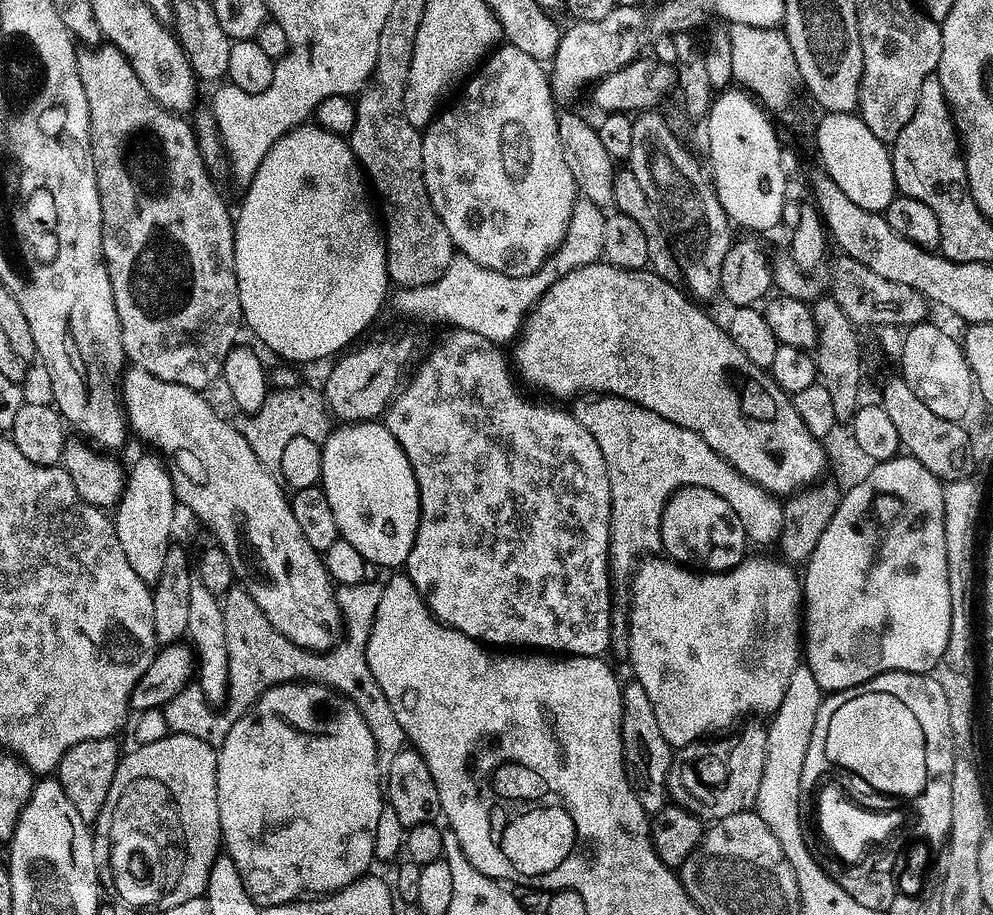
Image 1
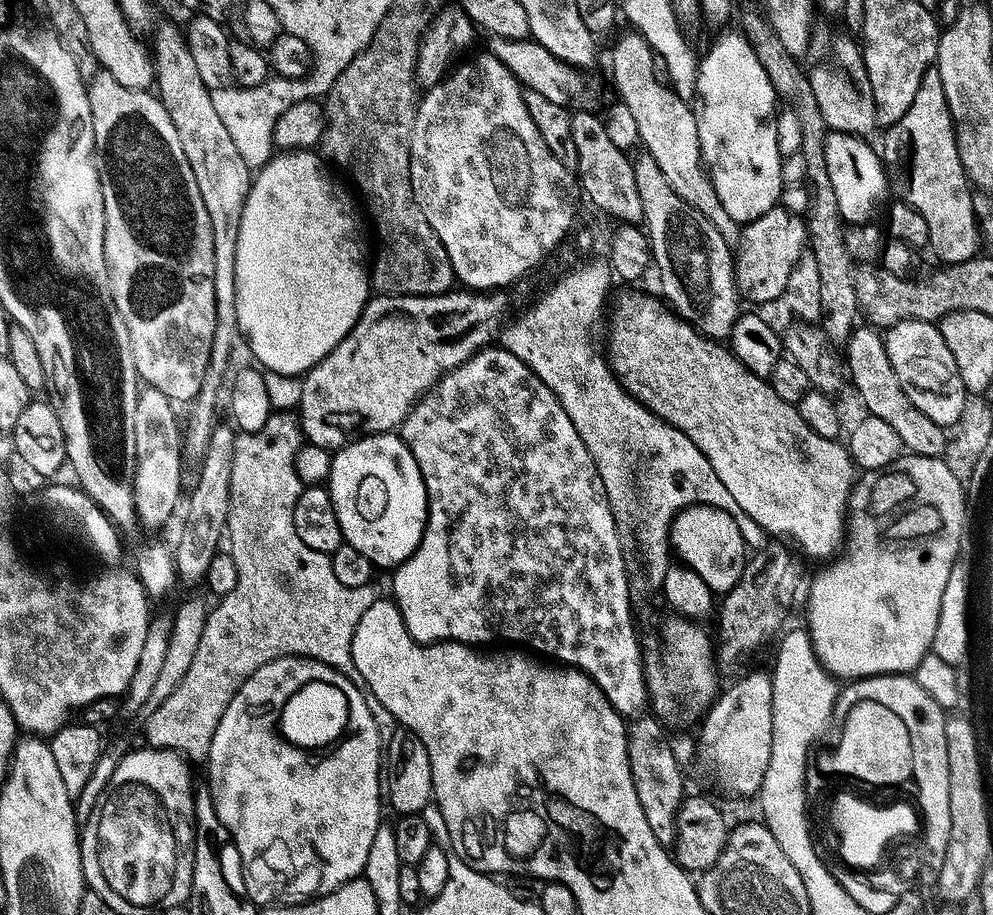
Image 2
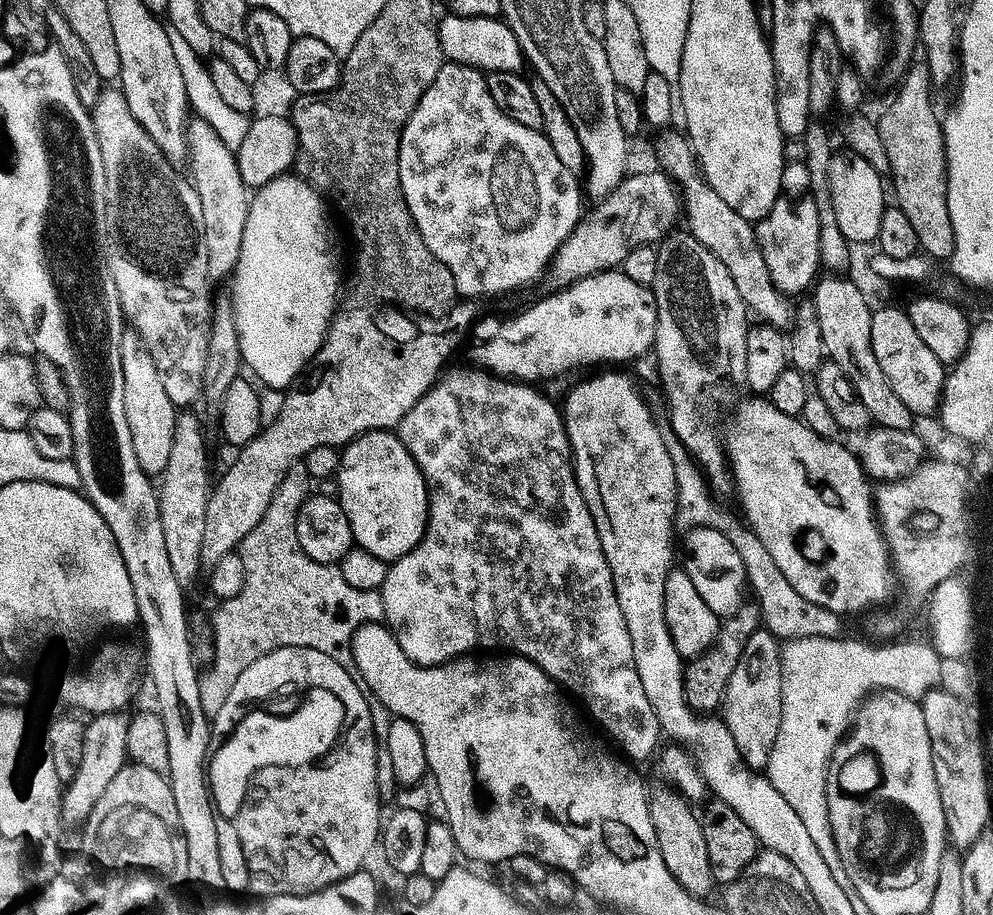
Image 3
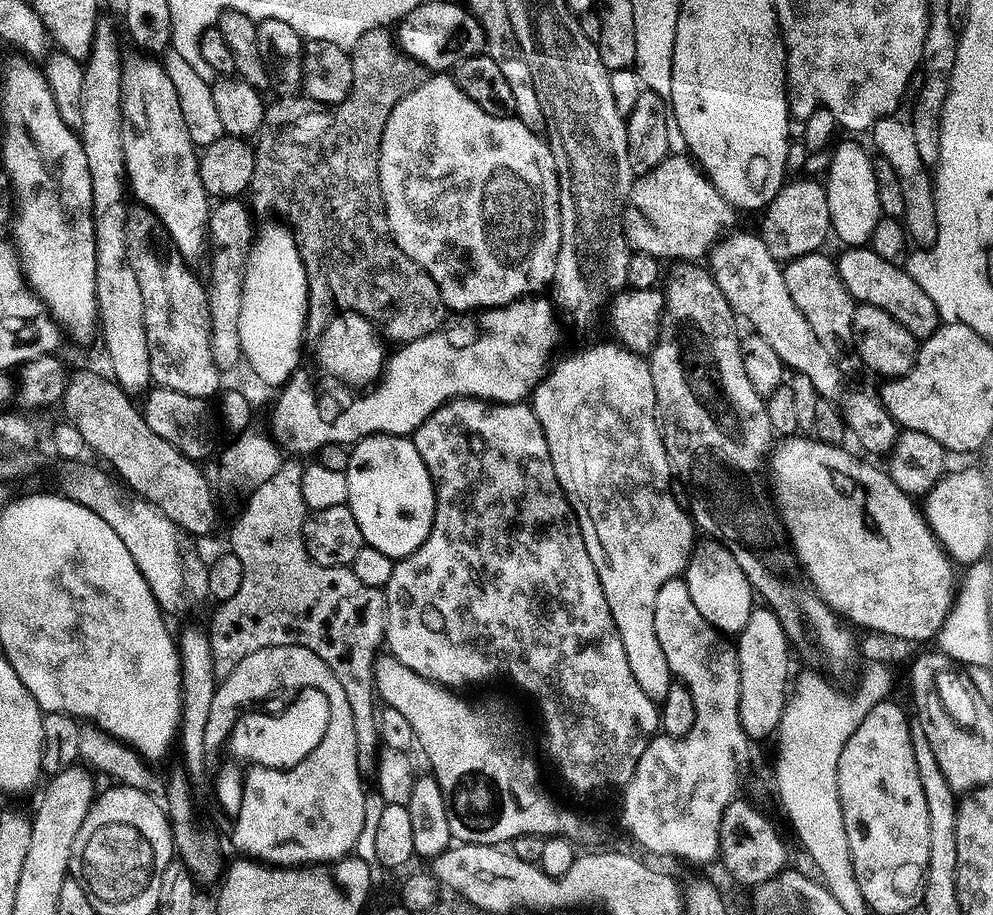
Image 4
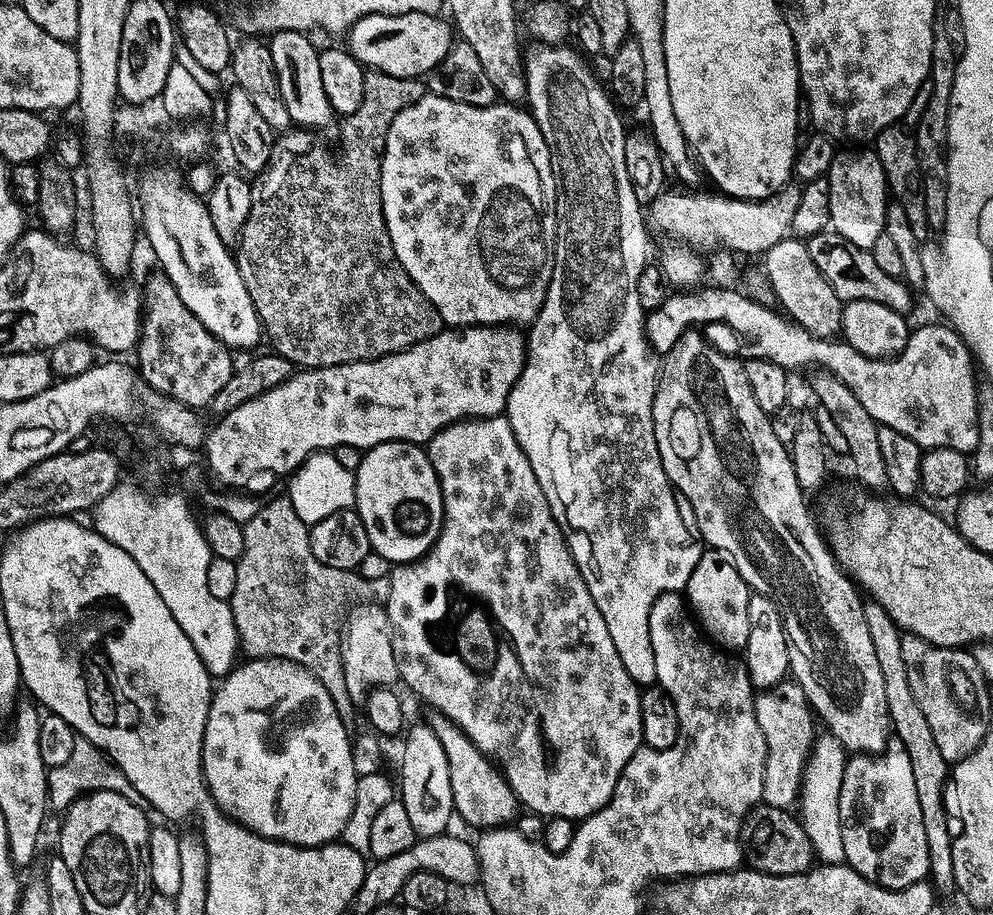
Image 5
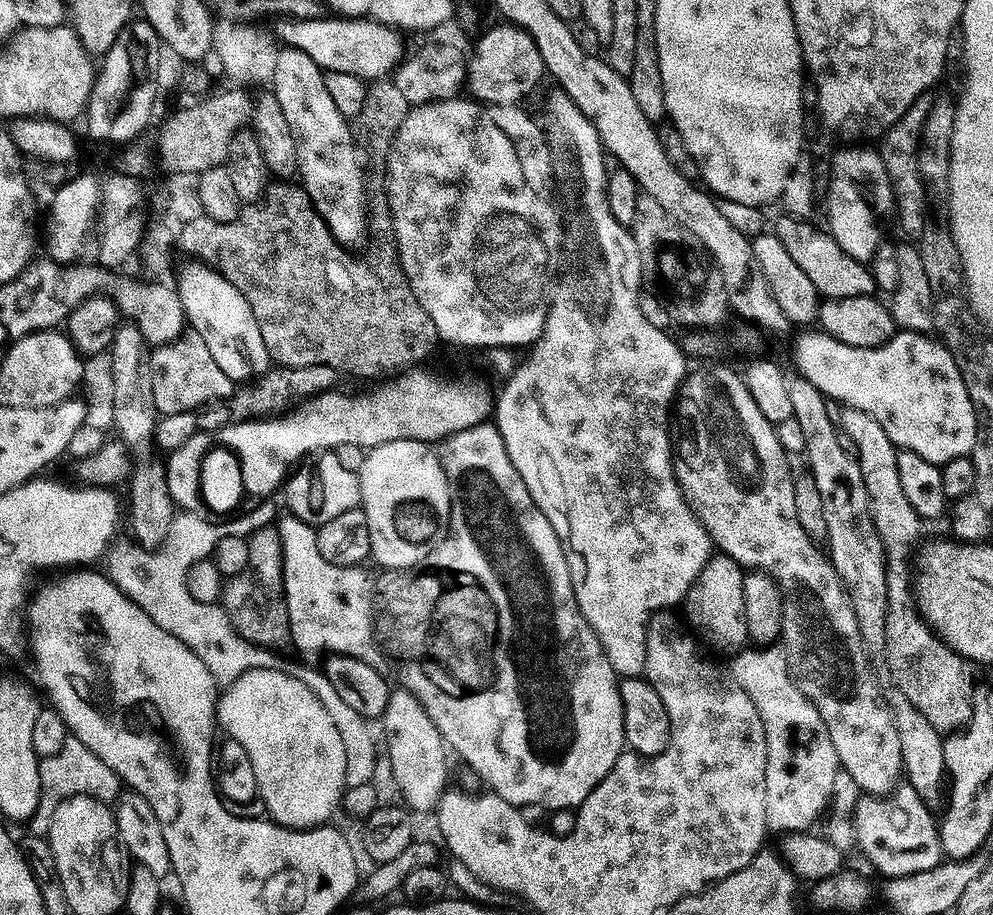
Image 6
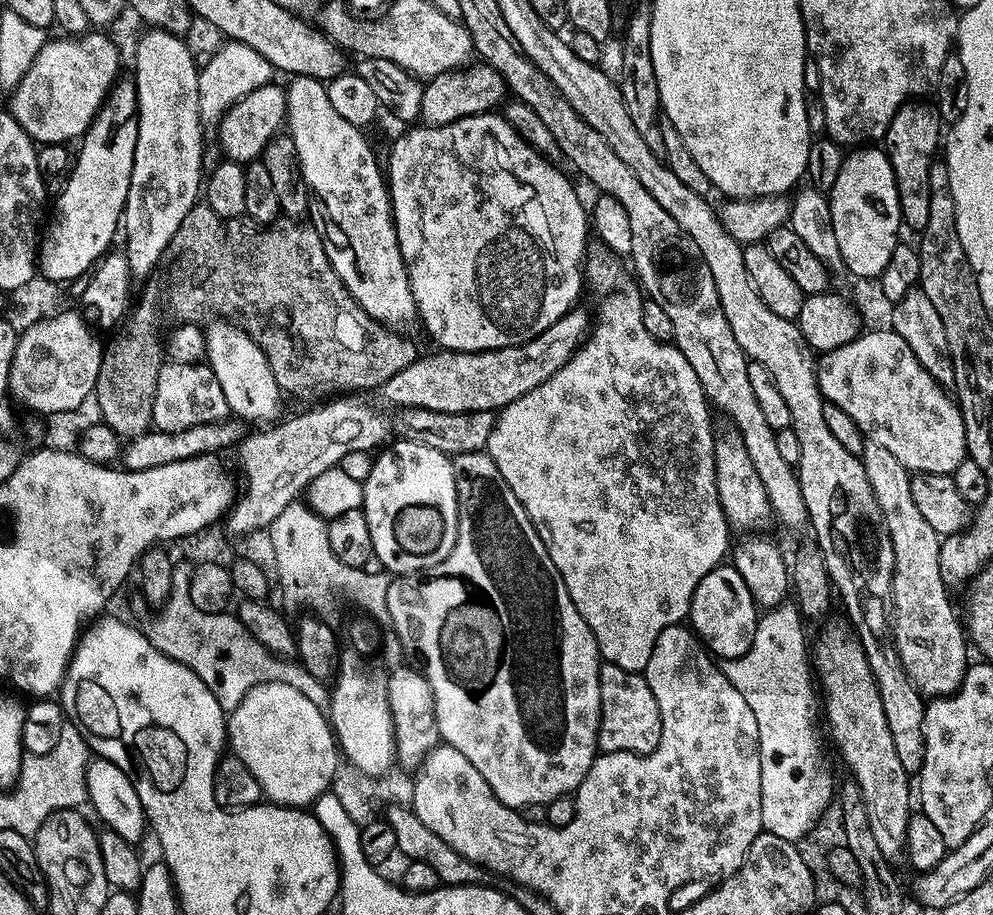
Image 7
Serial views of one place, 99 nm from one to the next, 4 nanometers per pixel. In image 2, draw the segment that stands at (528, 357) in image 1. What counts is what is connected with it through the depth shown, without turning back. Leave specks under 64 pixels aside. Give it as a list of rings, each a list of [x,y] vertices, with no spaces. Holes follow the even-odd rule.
[[[640,290],[629,291],[632,292],[629,296],[624,296],[617,302],[616,317],[613,320],[611,317],[610,331],[606,336],[606,356],[617,380],[643,408],[649,408],[658,418],[662,418],[670,426],[674,426],[679,432],[686,434],[686,438],[690,438],[690,442],[694,442],[694,446],[698,446],[698,450],[702,450],[702,454],[706,454],[710,466],[714,466],[718,478],[722,478],[722,486],[726,486],[726,490],[730,490],[730,494],[734,494],[734,502],[738,502],[738,506],[742,506],[742,510],[746,510],[746,514],[750,514],[750,518],[754,518],[754,522],[758,522],[758,526],[762,526],[765,534],[769,537],[792,536],[793,542],[800,544],[801,550],[810,559],[820,560],[819,562],[831,561],[846,543],[848,503],[852,501],[852,491],[858,483],[858,468],[853,463],[849,449],[843,443],[818,438],[818,434],[814,434],[814,430],[810,430],[810,426],[806,426],[806,422],[802,422],[799,407],[782,402],[782,398],[778,398],[778,394],[774,394],[769,381],[750,374],[750,370],[746,370],[746,366],[742,366],[742,362],[731,347],[721,346],[717,341],[709,340],[707,336],[697,332],[691,324],[680,319],[663,299],[655,300],[652,296],[643,296],[642,293],[636,291]]]

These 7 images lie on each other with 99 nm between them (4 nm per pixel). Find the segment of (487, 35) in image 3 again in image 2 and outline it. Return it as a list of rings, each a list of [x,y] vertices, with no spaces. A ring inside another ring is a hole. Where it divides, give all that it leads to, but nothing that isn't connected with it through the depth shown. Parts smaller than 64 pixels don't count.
[[[499,38],[491,41],[491,55],[497,56],[513,74],[525,89],[537,92],[544,100],[564,108],[567,104],[573,104],[584,112],[592,112],[600,104],[600,84],[592,77],[592,74],[585,74],[581,69],[572,68],[569,64],[563,64],[550,50],[542,45],[526,40],[501,40]]]

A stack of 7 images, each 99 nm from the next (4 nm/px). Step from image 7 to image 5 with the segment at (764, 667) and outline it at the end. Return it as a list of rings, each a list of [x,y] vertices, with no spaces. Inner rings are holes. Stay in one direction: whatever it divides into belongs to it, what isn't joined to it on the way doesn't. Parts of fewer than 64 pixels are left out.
[[[785,682],[776,688],[761,691],[756,696],[756,713],[758,726],[762,726],[762,734],[766,734],[768,747],[764,804],[769,808],[795,809],[804,786],[804,771],[808,768],[812,748],[818,739],[817,717],[806,694],[795,682]]]

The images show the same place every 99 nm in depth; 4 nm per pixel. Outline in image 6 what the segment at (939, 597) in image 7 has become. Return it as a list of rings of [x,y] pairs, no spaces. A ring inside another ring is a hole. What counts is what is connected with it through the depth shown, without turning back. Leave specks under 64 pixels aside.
[[[844,408],[841,413],[838,416],[838,428],[860,463],[862,478],[866,482],[866,490],[872,503],[872,517],[880,541],[884,544],[884,555],[887,559],[886,657],[888,656],[889,670],[896,675],[895,687],[923,714],[926,722],[962,718],[962,722],[969,724],[976,705],[977,669],[972,661],[956,653],[929,626],[916,605],[910,558],[912,551],[913,556],[917,551],[916,543],[923,538],[926,524],[902,492],[898,449],[890,434],[886,434],[886,430],[882,430],[882,426],[878,426],[878,422],[870,418],[870,414],[862,414],[862,410],[857,408]]]

